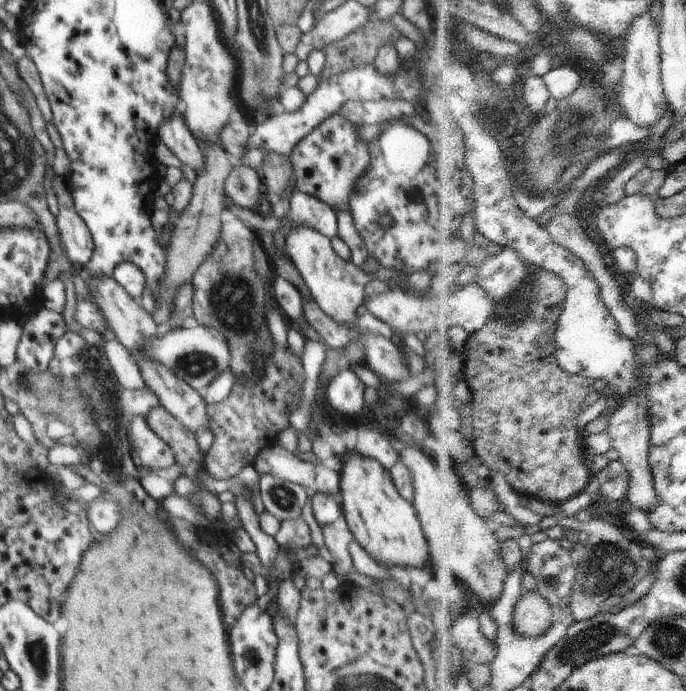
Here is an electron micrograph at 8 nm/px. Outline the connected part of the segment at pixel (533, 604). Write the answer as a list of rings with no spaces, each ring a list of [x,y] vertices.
[[[534,591],[525,596],[515,611],[515,632],[528,639],[540,639],[555,624],[555,611],[548,597]]]

